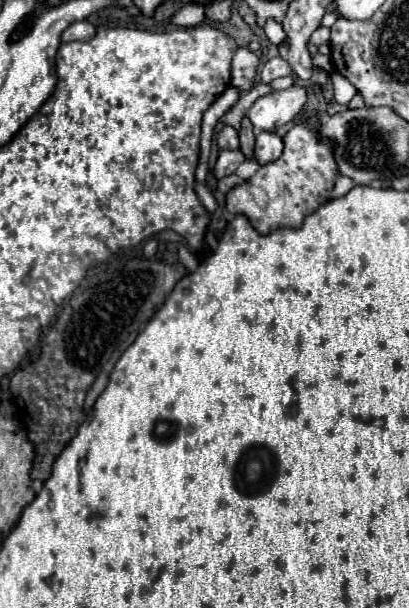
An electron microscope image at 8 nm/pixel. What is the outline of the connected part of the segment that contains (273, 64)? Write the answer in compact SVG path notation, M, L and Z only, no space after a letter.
M272 57L266 61L266 65L260 73L260 79L262 79L262 83L270 85L274 79L288 77L288 75L292 75L292 69L288 67L288 63L284 63L284 59L280 59L280 57Z

